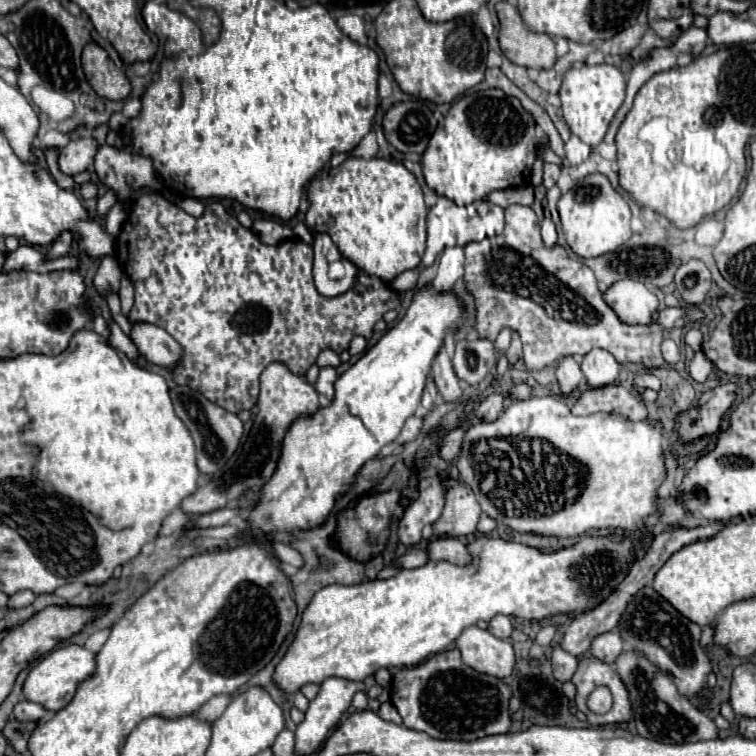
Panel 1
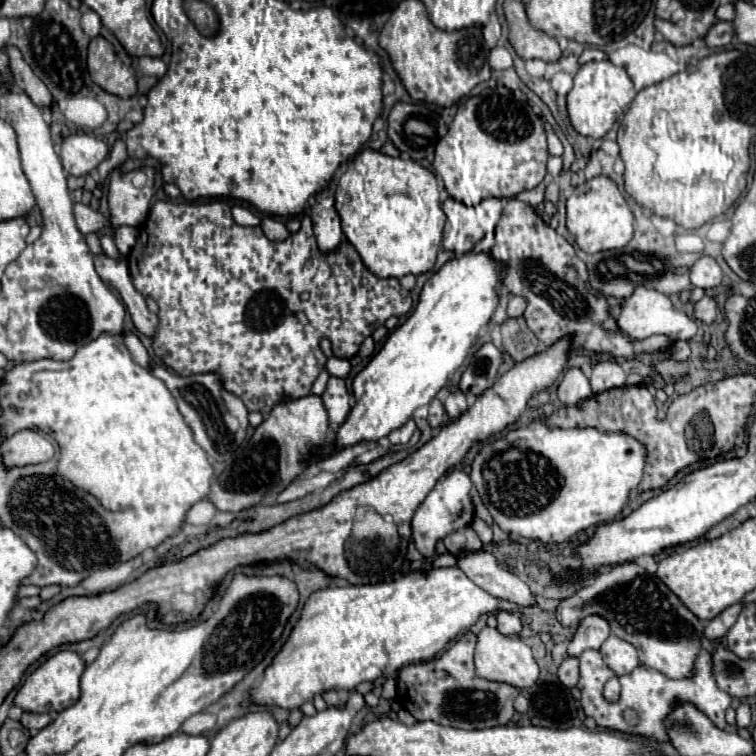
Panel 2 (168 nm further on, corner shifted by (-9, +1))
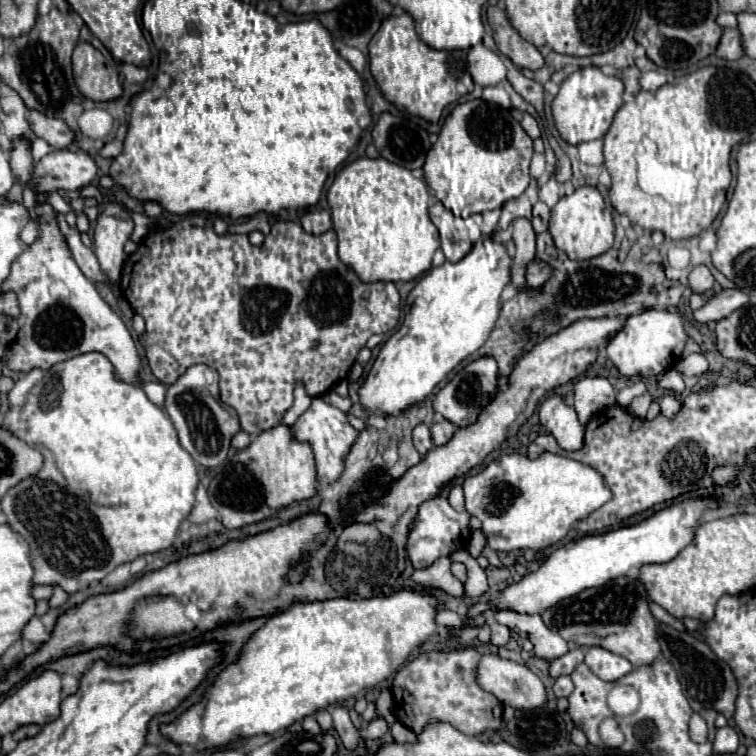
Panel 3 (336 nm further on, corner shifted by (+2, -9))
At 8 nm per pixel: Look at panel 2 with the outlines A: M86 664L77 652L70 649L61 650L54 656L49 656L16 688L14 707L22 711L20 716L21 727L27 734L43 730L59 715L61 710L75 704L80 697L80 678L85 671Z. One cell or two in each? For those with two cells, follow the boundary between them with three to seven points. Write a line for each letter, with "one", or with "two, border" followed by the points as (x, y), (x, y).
A: two, border (22, 713), (24, 711), (45, 712), (52, 718)

